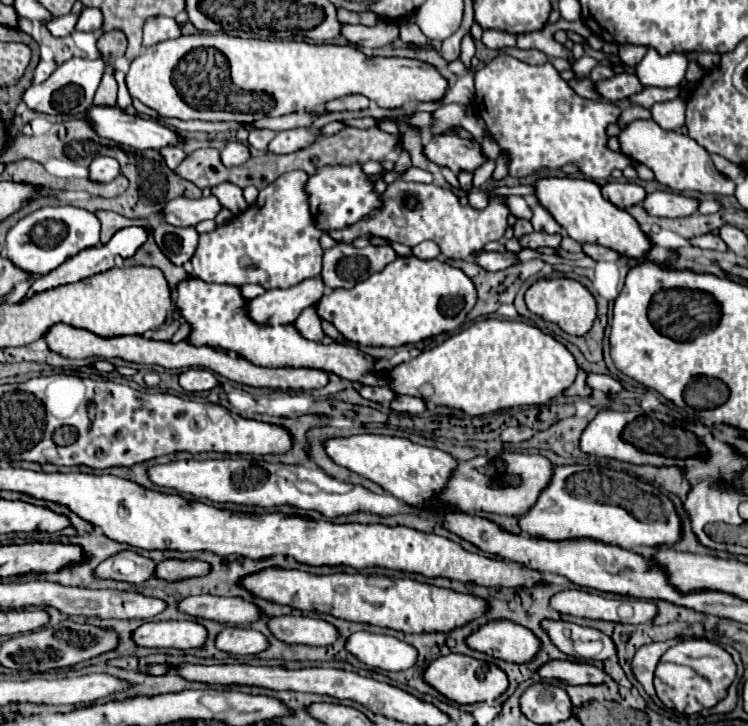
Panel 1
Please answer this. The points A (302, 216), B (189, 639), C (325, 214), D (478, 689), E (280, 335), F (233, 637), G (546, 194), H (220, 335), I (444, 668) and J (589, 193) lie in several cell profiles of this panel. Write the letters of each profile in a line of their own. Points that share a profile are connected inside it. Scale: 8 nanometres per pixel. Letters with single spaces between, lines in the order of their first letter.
A
B
C
D I
E H
F
G J

